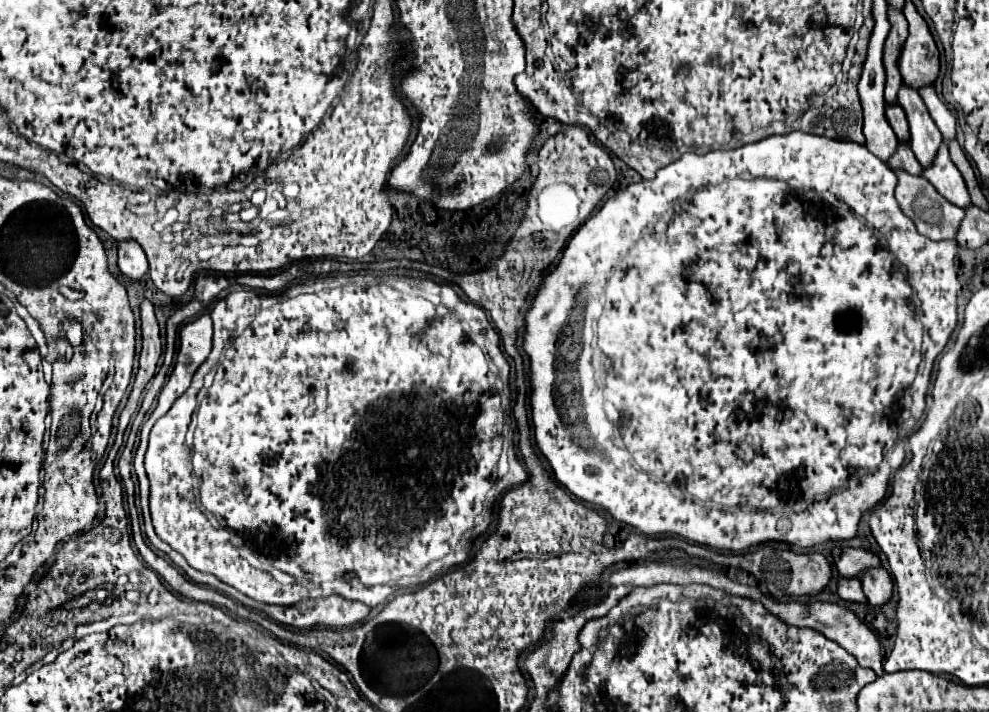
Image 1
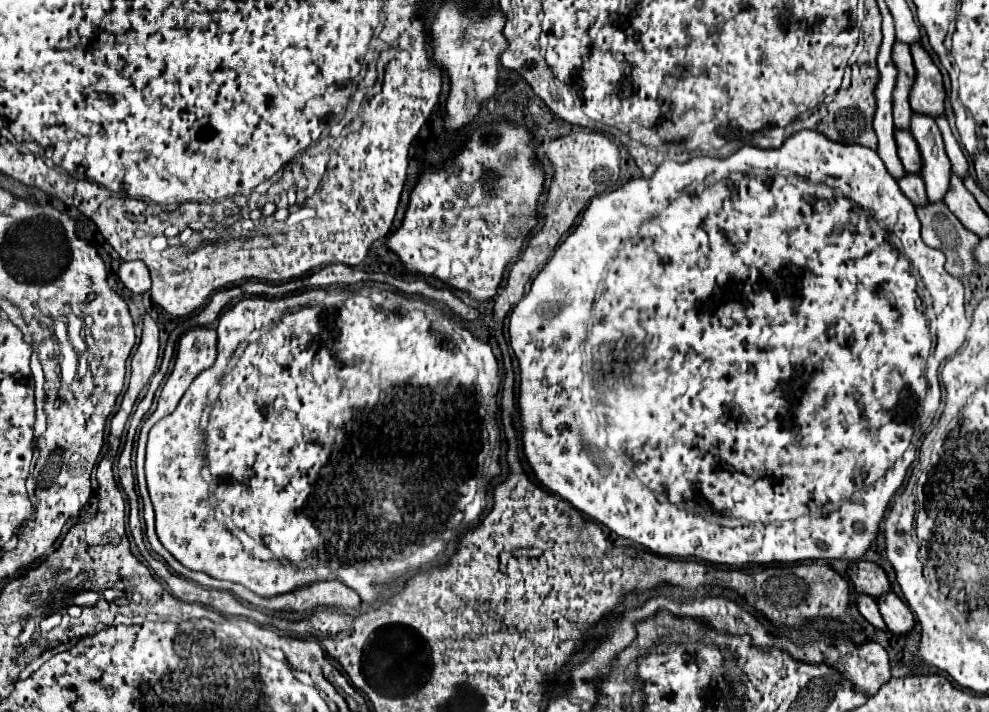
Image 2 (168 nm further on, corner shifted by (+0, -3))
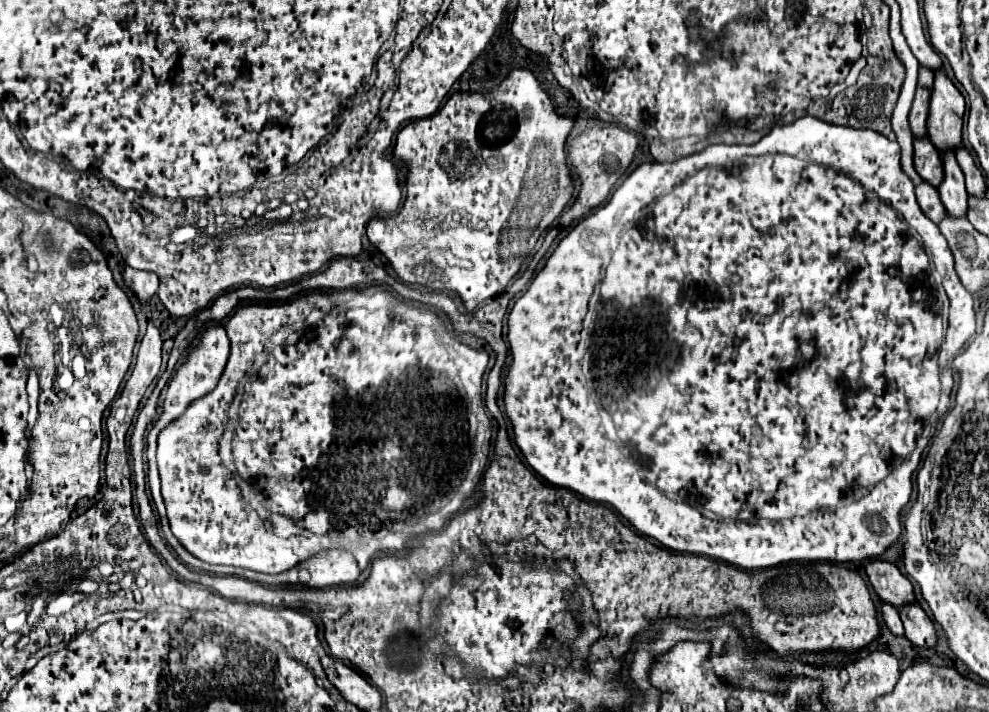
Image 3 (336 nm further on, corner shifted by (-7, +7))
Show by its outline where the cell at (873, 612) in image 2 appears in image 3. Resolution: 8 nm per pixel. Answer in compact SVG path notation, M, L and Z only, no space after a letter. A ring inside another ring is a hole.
M884 604L882 606L882 618L886 622L886 626L890 628L890 632L894 636L904 636L904 628L902 628L902 620L900 620L900 614L898 614L898 608L890 606L890 604Z

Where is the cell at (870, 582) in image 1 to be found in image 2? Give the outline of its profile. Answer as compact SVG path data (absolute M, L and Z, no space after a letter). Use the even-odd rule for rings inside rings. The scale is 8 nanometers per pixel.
M893 590L881 594L877 598L877 606L879 606L879 612L881 612L881 616L891 632L905 634L913 628L915 620L913 620L911 610L897 598L897 594Z

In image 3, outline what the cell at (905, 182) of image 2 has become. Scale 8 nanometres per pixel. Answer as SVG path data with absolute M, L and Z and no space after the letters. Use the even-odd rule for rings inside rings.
M922 182L920 186L916 186L916 198L918 198L918 204L920 204L922 212L924 212L934 224L940 224L942 218L946 218L946 208L942 206L940 196L938 196L938 192L936 192L934 186Z

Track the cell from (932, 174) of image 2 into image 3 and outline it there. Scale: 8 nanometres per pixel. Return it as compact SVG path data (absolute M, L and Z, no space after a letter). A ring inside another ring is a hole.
M952 152L942 154L944 160L944 182L938 188L940 200L950 216L966 216L968 210L968 192L964 188L964 174Z

